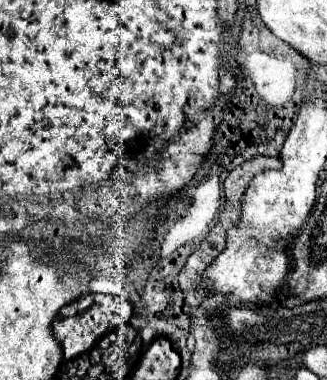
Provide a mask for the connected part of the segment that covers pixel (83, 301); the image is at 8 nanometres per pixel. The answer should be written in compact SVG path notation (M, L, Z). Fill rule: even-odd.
M90 293L90 295L76 299L74 303L62 307L60 313L52 321L52 331L54 331L54 337L58 339L58 343L64 351L64 357L72 359L84 351L88 351L96 343L98 337L102 337L106 331L126 323L130 317L132 317L132 305L126 299L116 297L116 295Z

